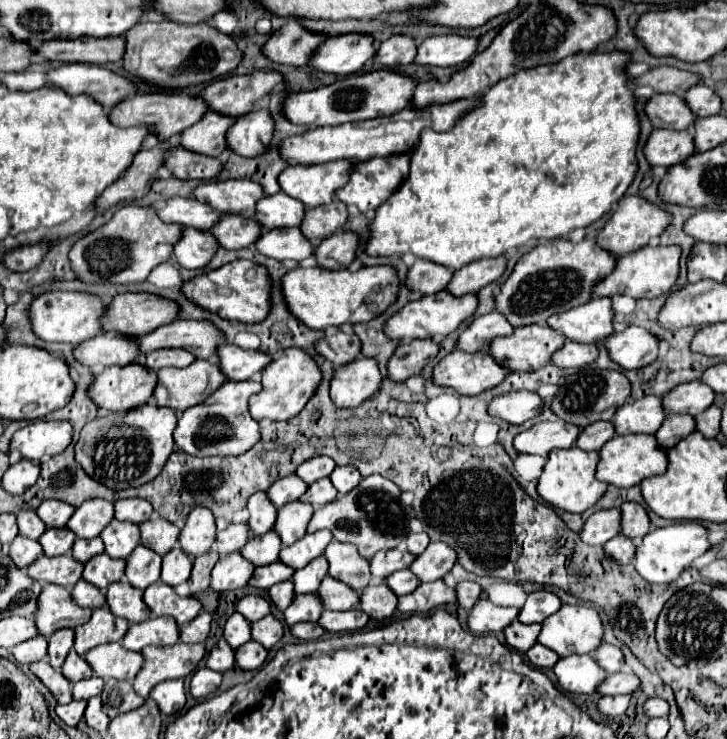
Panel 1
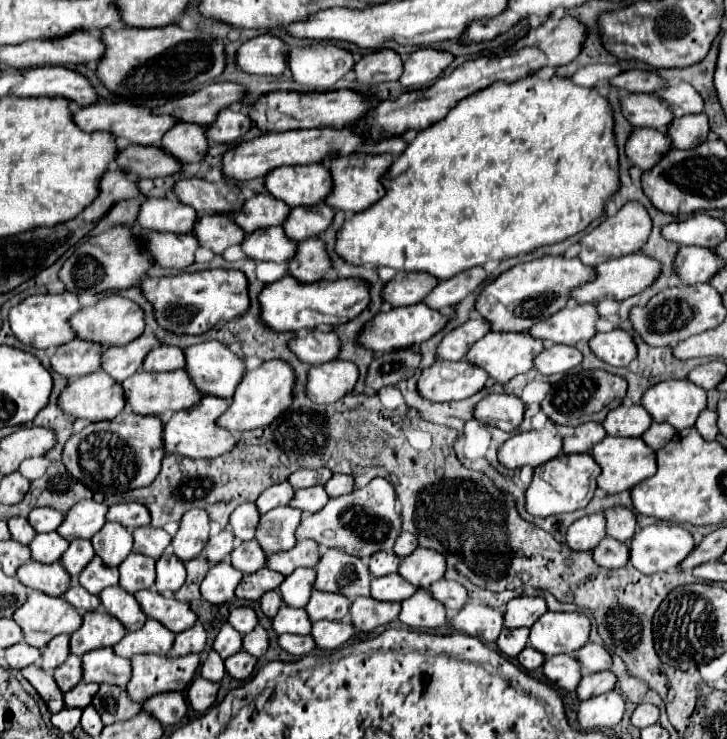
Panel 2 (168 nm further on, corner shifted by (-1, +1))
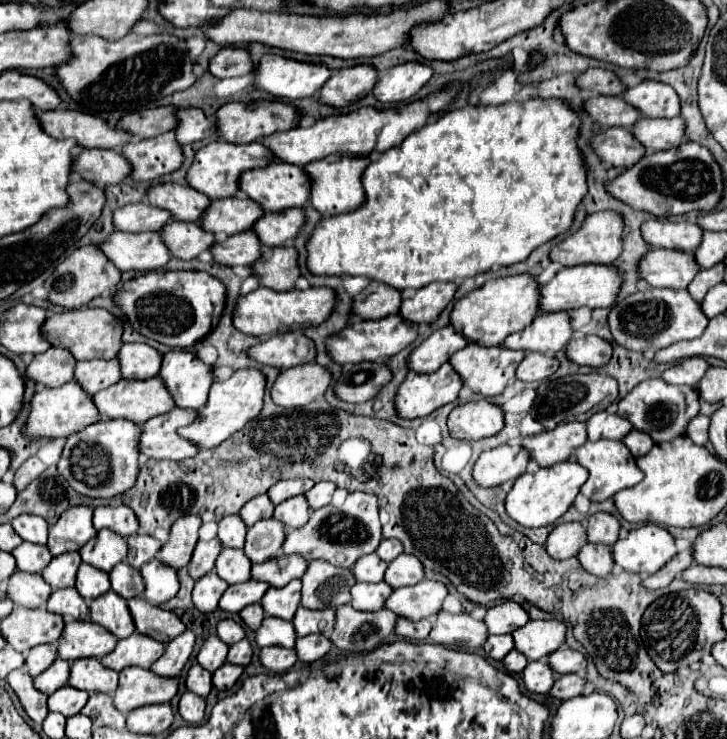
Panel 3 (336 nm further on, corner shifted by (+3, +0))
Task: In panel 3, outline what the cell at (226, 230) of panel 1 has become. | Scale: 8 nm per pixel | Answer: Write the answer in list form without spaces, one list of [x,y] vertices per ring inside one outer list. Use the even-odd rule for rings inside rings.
[[[169,221],[163,229],[163,241],[169,245],[173,257],[195,259],[199,253],[209,251],[215,243],[215,235],[205,231],[199,221]]]

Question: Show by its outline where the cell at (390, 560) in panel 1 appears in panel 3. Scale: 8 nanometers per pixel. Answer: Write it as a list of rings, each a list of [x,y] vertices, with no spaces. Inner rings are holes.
[[[373,553],[373,555],[365,555],[365,557],[361,557],[361,561],[357,561],[353,575],[355,575],[357,581],[379,583],[379,581],[383,581],[385,569],[387,569],[387,563],[381,561],[377,557],[377,553]]]

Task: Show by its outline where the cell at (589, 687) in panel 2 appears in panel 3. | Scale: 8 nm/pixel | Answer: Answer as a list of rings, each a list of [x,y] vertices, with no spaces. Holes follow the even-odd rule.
[[[561,675],[557,677],[553,689],[551,689],[551,695],[561,699],[561,701],[567,701],[567,699],[573,699],[573,697],[579,697],[583,695],[585,691],[585,679],[579,677],[579,675]]]

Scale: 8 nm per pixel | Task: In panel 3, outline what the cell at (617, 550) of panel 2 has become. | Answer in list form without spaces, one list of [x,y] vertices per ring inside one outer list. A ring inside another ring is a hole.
[[[585,543],[577,557],[579,557],[581,567],[585,571],[597,575],[597,577],[609,575],[611,569],[613,569],[613,565],[615,565],[611,547],[603,545],[603,543]]]

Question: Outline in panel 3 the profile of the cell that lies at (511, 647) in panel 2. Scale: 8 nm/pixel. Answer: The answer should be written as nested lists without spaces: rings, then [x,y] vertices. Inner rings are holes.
[[[489,635],[489,639],[485,641],[483,649],[491,659],[499,659],[501,661],[505,657],[505,653],[515,649],[515,643],[513,643],[511,635]]]

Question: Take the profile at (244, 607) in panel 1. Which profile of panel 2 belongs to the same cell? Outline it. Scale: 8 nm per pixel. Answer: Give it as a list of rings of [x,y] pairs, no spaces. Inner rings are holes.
[[[241,606],[241,608],[235,608],[235,610],[229,614],[227,622],[229,622],[237,632],[247,634],[247,632],[251,632],[251,630],[257,626],[257,614],[255,614],[249,606]]]

